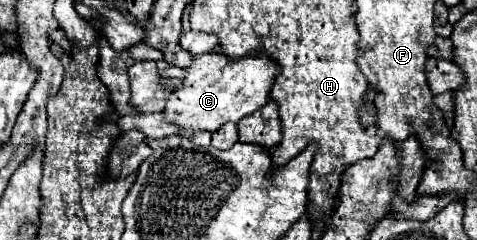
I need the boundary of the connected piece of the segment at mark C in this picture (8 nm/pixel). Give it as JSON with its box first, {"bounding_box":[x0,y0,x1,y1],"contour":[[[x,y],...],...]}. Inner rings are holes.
{"bounding_box":[165,49,279,133],"contour":[[[213,49],[211,53],[197,55],[193,65],[187,69],[187,79],[181,89],[171,93],[165,105],[165,117],[169,123],[179,125],[179,133],[213,133],[227,121],[239,121],[253,111],[261,109],[269,101],[271,85],[279,75],[279,65],[267,57],[267,53],[249,53],[247,57],[229,59],[223,51]],[[267,79],[267,85],[263,83]]]}

